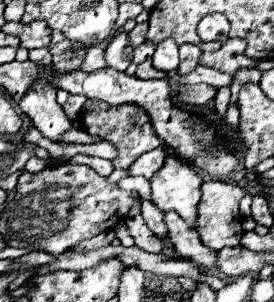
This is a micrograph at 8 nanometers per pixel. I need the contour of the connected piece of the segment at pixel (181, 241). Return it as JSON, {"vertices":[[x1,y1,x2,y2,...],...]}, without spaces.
{"vertices":[[174,212,164,214,164,222,168,226,168,234,170,234,170,240,178,252,178,256,190,260,200,270,216,268,216,262,218,262,216,252,212,248,206,248,200,242,200,236,192,226,184,224,184,220,180,220,180,216,176,216]]}

